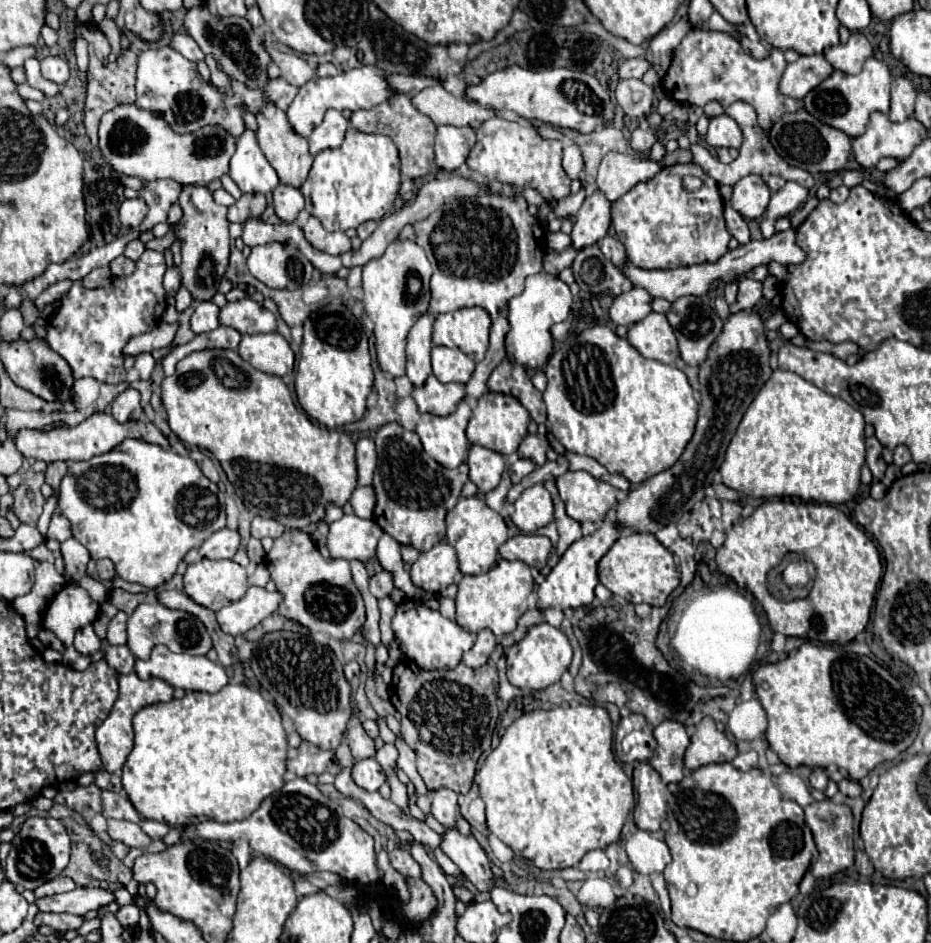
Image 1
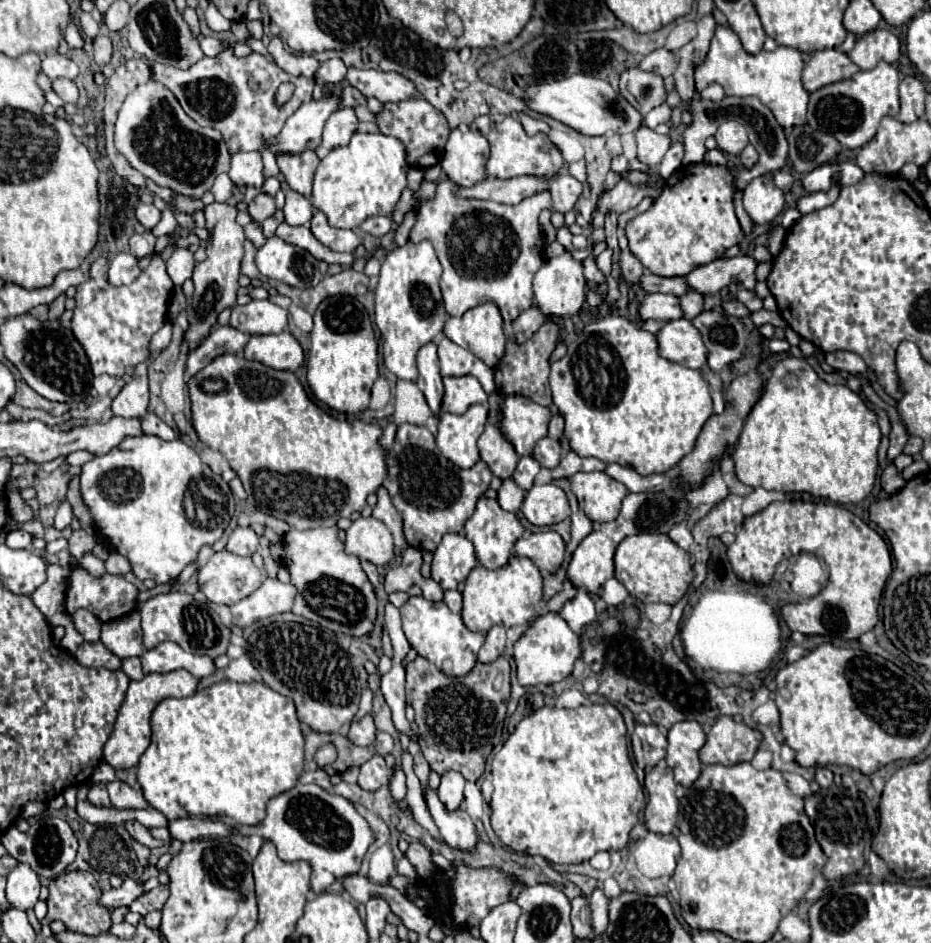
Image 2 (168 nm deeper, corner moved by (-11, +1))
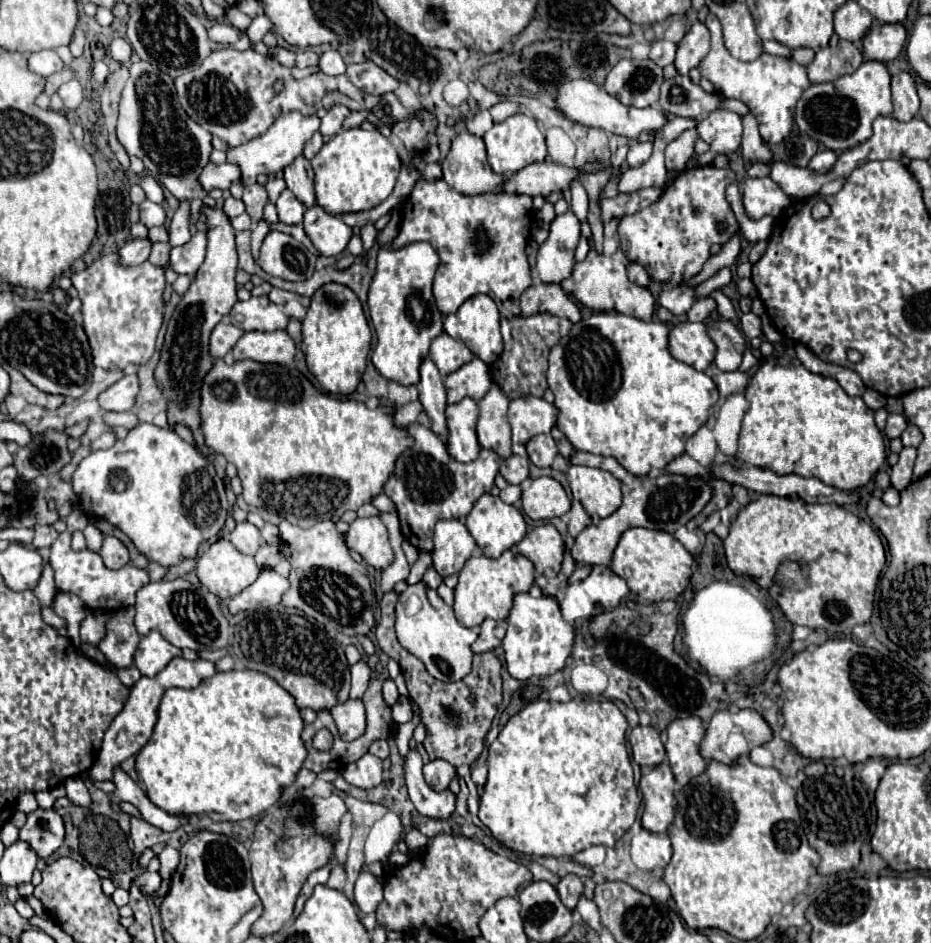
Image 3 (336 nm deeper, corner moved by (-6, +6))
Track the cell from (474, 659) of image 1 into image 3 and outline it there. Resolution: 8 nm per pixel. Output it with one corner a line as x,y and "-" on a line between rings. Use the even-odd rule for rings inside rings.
486,619
486,621
480,625
480,637
474,641
472,651
474,651
474,653
494,651
496,647
500,647
504,633
506,633
506,621

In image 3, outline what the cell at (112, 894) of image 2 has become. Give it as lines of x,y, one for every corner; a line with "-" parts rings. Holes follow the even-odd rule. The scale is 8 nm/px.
144,871
144,873
138,875
136,883
138,883
138,887
142,889
144,895
152,895
152,893
156,893
156,891
160,889
162,877
160,877
160,873
156,873
156,871

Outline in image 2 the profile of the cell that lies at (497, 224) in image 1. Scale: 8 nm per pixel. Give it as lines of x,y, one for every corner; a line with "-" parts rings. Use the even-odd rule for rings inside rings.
451,180
437,184
437,194
433,200
423,200
417,208
417,222
411,230
411,242
429,240
435,246
437,258
443,266
441,276
441,292
445,310
451,316
463,316
469,308
477,304
493,302
499,306
505,324
513,322
521,312
533,306
533,290
531,280
535,272
543,266
543,250
545,240
539,230
539,214
543,208
551,208
549,192
535,194
533,198
525,198
515,206
497,204
497,202
481,202
481,200
463,200
455,196
455,184

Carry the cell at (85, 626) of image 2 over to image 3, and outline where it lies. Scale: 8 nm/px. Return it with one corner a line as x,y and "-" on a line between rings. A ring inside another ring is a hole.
56,593
54,601
52,601
52,609
56,611
56,615
60,615
62,619
66,619
66,629
68,629
68,639
72,641
74,647
80,647
80,637
78,637
78,627
82,623
82,619
86,617
86,607
84,603
74,595
74,593

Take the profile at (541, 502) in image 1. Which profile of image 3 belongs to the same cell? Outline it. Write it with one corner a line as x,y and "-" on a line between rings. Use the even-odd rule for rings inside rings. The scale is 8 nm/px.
538,477
522,491
522,509
530,519
554,519
570,511
564,487
552,477

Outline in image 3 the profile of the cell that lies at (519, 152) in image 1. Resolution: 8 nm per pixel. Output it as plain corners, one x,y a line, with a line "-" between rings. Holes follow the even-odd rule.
510,115
502,123
496,123
486,135
484,143
488,149
488,163
494,173
512,175
530,163
540,163
546,159
546,141
536,121
530,115

